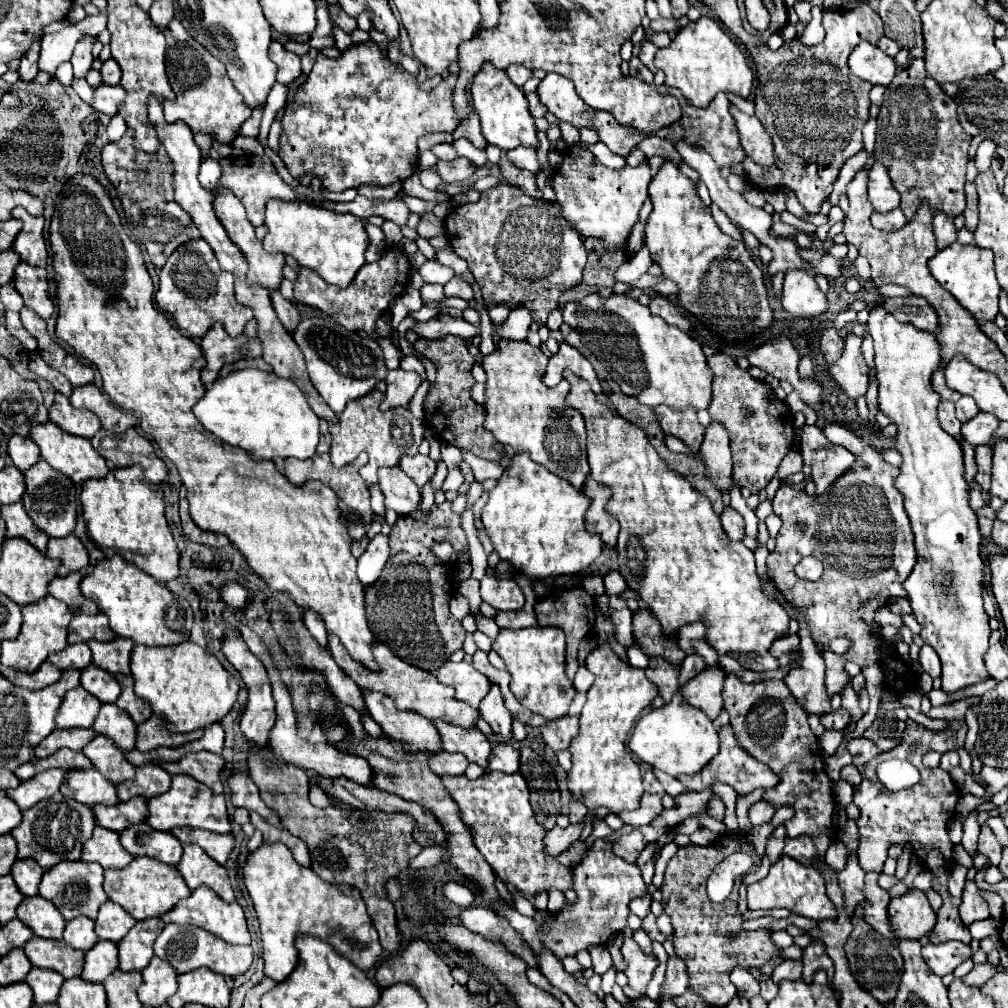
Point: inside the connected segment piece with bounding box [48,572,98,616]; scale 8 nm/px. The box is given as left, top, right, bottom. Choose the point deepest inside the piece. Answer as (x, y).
(66, 589)

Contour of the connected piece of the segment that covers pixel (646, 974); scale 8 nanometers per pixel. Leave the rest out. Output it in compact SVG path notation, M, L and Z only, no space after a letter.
M632 938L624 940L620 952L628 964L628 968L624 970L624 974L628 976L628 986L640 994L646 994L646 986L652 980L658 960L654 956L646 956Z

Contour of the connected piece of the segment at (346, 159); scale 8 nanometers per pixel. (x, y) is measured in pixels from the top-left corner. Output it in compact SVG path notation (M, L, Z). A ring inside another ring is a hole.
M372 40L352 44L338 58L320 54L306 82L298 88L294 102L284 108L280 158L294 178L310 172L320 176L330 192L342 192L362 184L390 186L394 182L404 182L418 170L418 138L428 134L452 134L456 130L458 118L452 108L454 86L456 78L450 76L432 92L420 90L416 76L390 62Z

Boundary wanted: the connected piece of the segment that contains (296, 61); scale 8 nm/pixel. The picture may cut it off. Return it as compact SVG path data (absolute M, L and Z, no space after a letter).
M280 42L270 44L270 60L278 66L276 80L280 84L290 84L294 78L302 74L300 70L300 58L292 52L288 52Z

